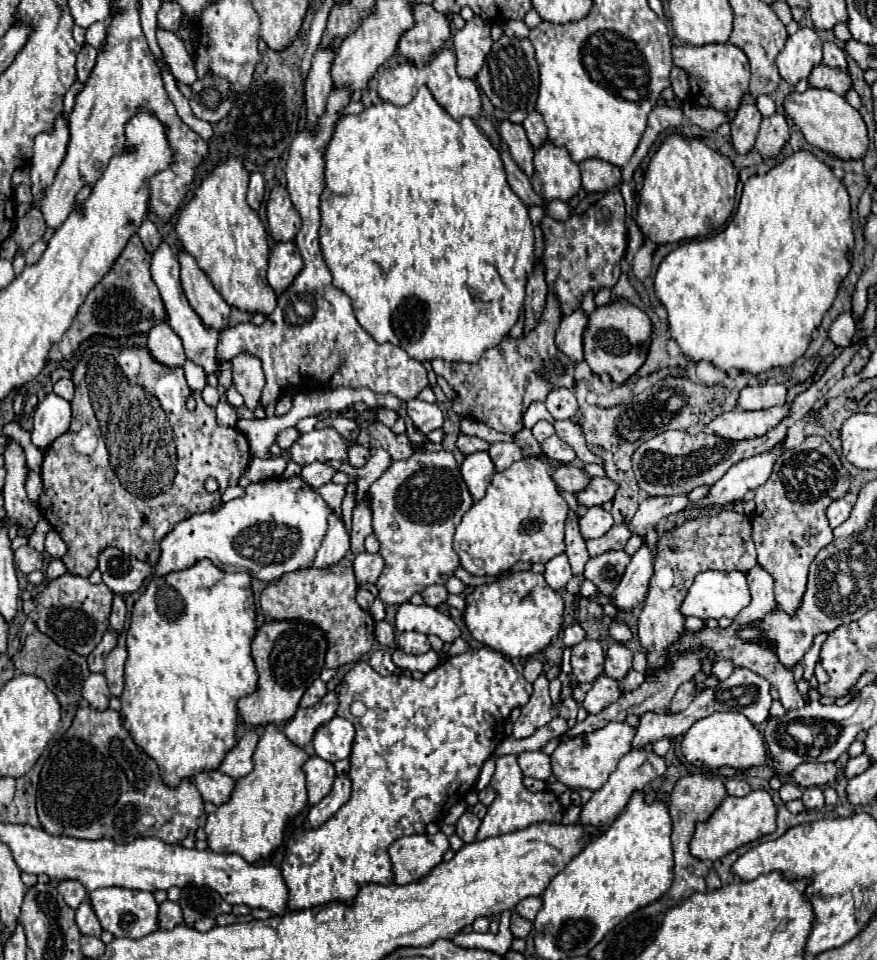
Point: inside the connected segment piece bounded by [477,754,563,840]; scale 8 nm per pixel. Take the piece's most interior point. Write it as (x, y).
(514, 807)

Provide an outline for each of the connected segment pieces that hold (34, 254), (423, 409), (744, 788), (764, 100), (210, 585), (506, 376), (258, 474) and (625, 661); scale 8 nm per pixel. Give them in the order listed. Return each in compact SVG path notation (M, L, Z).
M35 242L27 252L25 252L25 262L27 264L35 264L39 258L41 258L41 254L43 254L43 250L45 250L45 242Z
M419 398L407 400L407 414L421 432L429 432L443 426L443 412L437 404L427 404Z
M729 778L725 786L727 786L727 794L731 796L747 796L751 792L749 784L743 778Z
M759 96L759 98L755 100L755 106L757 106L757 110L759 110L763 116L775 114L775 104L773 104L773 100L771 100L769 96Z
M209 560L165 576L153 576L147 590L135 602L127 630L129 656L125 664L125 690L121 694L121 718L135 744L157 762L167 786L175 788L185 778L217 770L223 756L237 744L237 700L257 688L257 668L251 658L255 630L251 576L247 572L227 574Z
M549 292L539 324L521 338L503 338L495 348L487 350L477 364L433 360L435 374L443 376L455 390L453 412L461 418L479 420L497 432L517 434L523 428L523 412L531 402L547 398L555 388L575 386L575 362L567 360L555 348L555 332L563 314L559 312L559 298Z
M277 456L277 458L265 458L265 460L259 460L259 458L253 458L247 472L241 476L239 480L239 486L247 488L247 484L255 484L259 480L269 480L269 478L279 478L283 474L287 466L287 460Z
M623 642L611 644L605 656L605 674L613 680L623 680L631 670L631 656L633 652Z

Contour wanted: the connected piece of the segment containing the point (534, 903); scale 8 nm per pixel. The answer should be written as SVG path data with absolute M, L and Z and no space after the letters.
M537 896L537 898L525 898L525 900L521 900L517 906L515 906L515 910L523 916L523 918L527 918L527 920L533 920L535 916L537 916L537 912L541 910L541 898Z

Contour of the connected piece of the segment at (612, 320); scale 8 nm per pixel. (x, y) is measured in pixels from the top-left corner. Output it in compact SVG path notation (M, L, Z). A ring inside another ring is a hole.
M623 298L595 308L595 312L589 316L589 324L583 334L585 362L591 366L595 374L599 376L609 374L611 380L617 384L623 384L629 376L633 376L643 366L649 344L651 344L649 316Z

